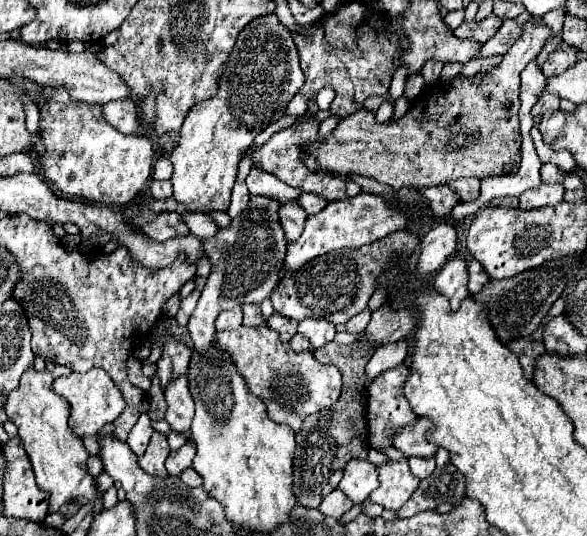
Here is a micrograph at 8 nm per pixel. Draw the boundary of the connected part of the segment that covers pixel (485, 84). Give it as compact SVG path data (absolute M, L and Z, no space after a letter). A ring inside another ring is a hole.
M531 19L523 25L523 37L503 55L503 61L499 67L491 69L481 81L481 85L473 85L473 77L455 77L453 81L443 81L439 85L427 85L421 91L421 97L417 101L411 101L409 111L401 119L391 119L385 123L379 123L375 119L375 113L369 113L365 109L345 117L339 121L335 131L329 135L327 143L319 145L315 141L307 147L307 153L313 153L317 157L319 169L323 171L335 171L335 173L359 173L371 179L377 179L381 183L387 183L393 191L409 187L409 189L423 189L423 187L437 187L447 185L461 177L471 179L487 179L487 177L499 177L515 171L515 167L521 163L521 133L519 133L519 73L527 67L529 61L537 57L541 47L551 37L551 29L545 25L539 25L537 19ZM465 133L469 137L469 143L465 147L449 147L451 137Z

